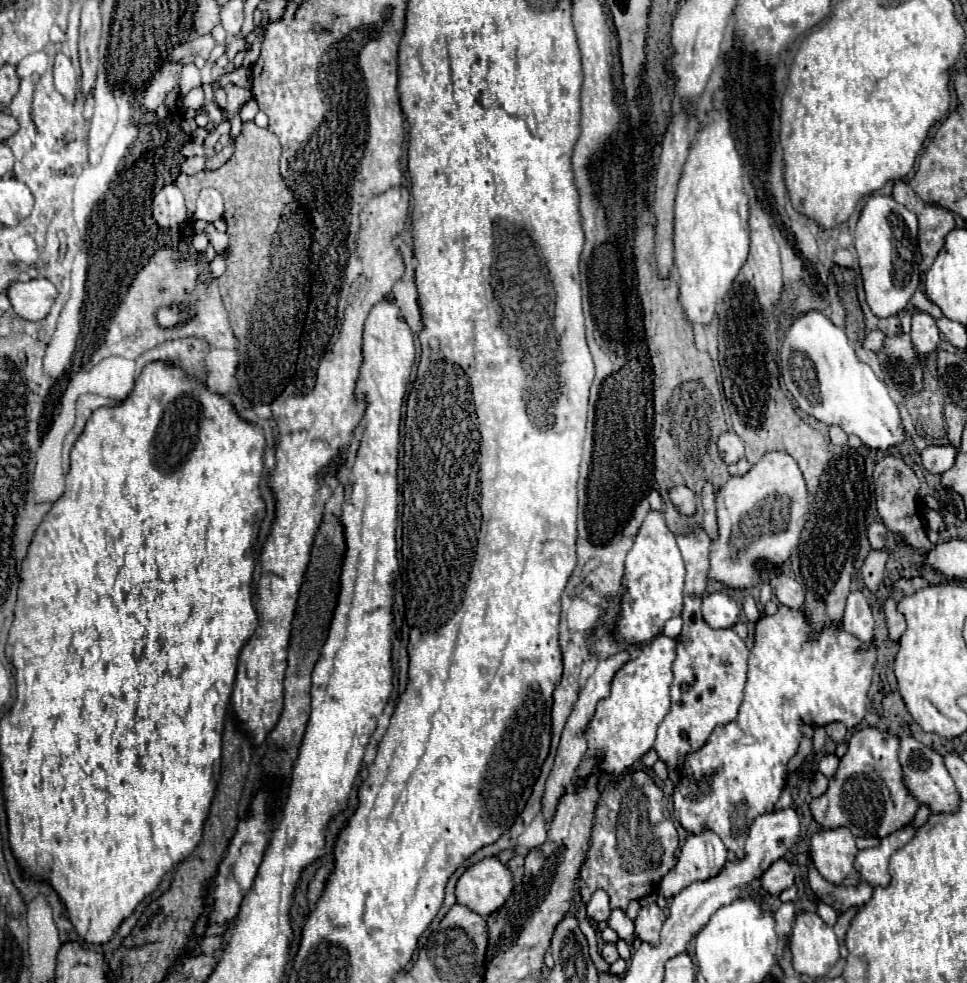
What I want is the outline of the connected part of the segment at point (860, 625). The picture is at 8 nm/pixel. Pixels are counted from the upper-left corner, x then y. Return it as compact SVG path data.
M862 590L850 592L842 624L844 624L846 632L852 632L862 642L862 646L868 646L872 642L872 638L874 638L874 620L872 620L870 604L868 604Z

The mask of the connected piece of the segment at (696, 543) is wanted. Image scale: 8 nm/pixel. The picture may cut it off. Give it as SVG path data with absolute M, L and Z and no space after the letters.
M704 526L694 528L692 532L682 532L676 536L678 548L686 564L686 584L684 584L684 610L682 610L682 632L676 638L678 650L672 664L674 680L670 684L672 706L666 718L658 728L656 752L660 760L668 766L682 766L684 756L694 752L704 744L716 724L732 722L738 714L738 706L744 696L746 684L746 660L748 648L734 630L714 630L710 628L700 612L704 590L708 584L708 548L710 538Z

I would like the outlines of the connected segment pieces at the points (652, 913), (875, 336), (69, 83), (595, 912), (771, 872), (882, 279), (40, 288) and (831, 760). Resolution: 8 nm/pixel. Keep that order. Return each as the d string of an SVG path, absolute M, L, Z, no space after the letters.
M656 902L642 906L636 918L636 934L640 936L642 942L656 944L656 940L660 940L660 928L664 920L666 920L666 914L658 908Z
M872 330L872 332L866 336L866 340L864 340L864 348L872 350L872 352L880 352L882 346L884 346L884 338L886 338L884 332Z
M58 54L54 60L54 84L56 90L68 100L74 102L78 94L78 74L66 54Z
M596 890L594 896L592 896L592 900L588 902L586 910L588 910L588 918L590 918L590 920L594 920L594 922L598 922L598 924L606 922L608 916L610 916L608 894L606 894L604 890Z
M776 860L760 878L762 890L770 896L778 896L782 890L794 884L794 872L786 860Z
M870 196L862 208L854 232L858 244L858 258L866 302L874 316L888 318L906 310L912 294L920 284L920 250L918 250L918 220L898 204L892 196Z
M32 278L26 282L10 282L6 294L12 302L12 310L20 318L36 322L48 314L52 300L56 298L56 288L46 278Z
M826 754L826 756L822 756L822 760L818 762L818 770L826 776L826 778L830 778L834 772L836 772L836 768L838 768L838 756L836 754Z

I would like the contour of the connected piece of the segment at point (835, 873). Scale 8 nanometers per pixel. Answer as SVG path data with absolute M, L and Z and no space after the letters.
M848 828L820 830L812 836L810 856L820 876L830 884L848 888L860 882L860 874L854 868L856 854L856 840Z

